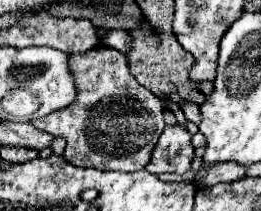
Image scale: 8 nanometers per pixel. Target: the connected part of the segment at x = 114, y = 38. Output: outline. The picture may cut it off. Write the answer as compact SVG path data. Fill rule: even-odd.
M111 31L105 37L105 41L107 41L109 47L115 47L117 51L125 53L127 51L127 43L129 43L129 37L127 37L127 31Z

